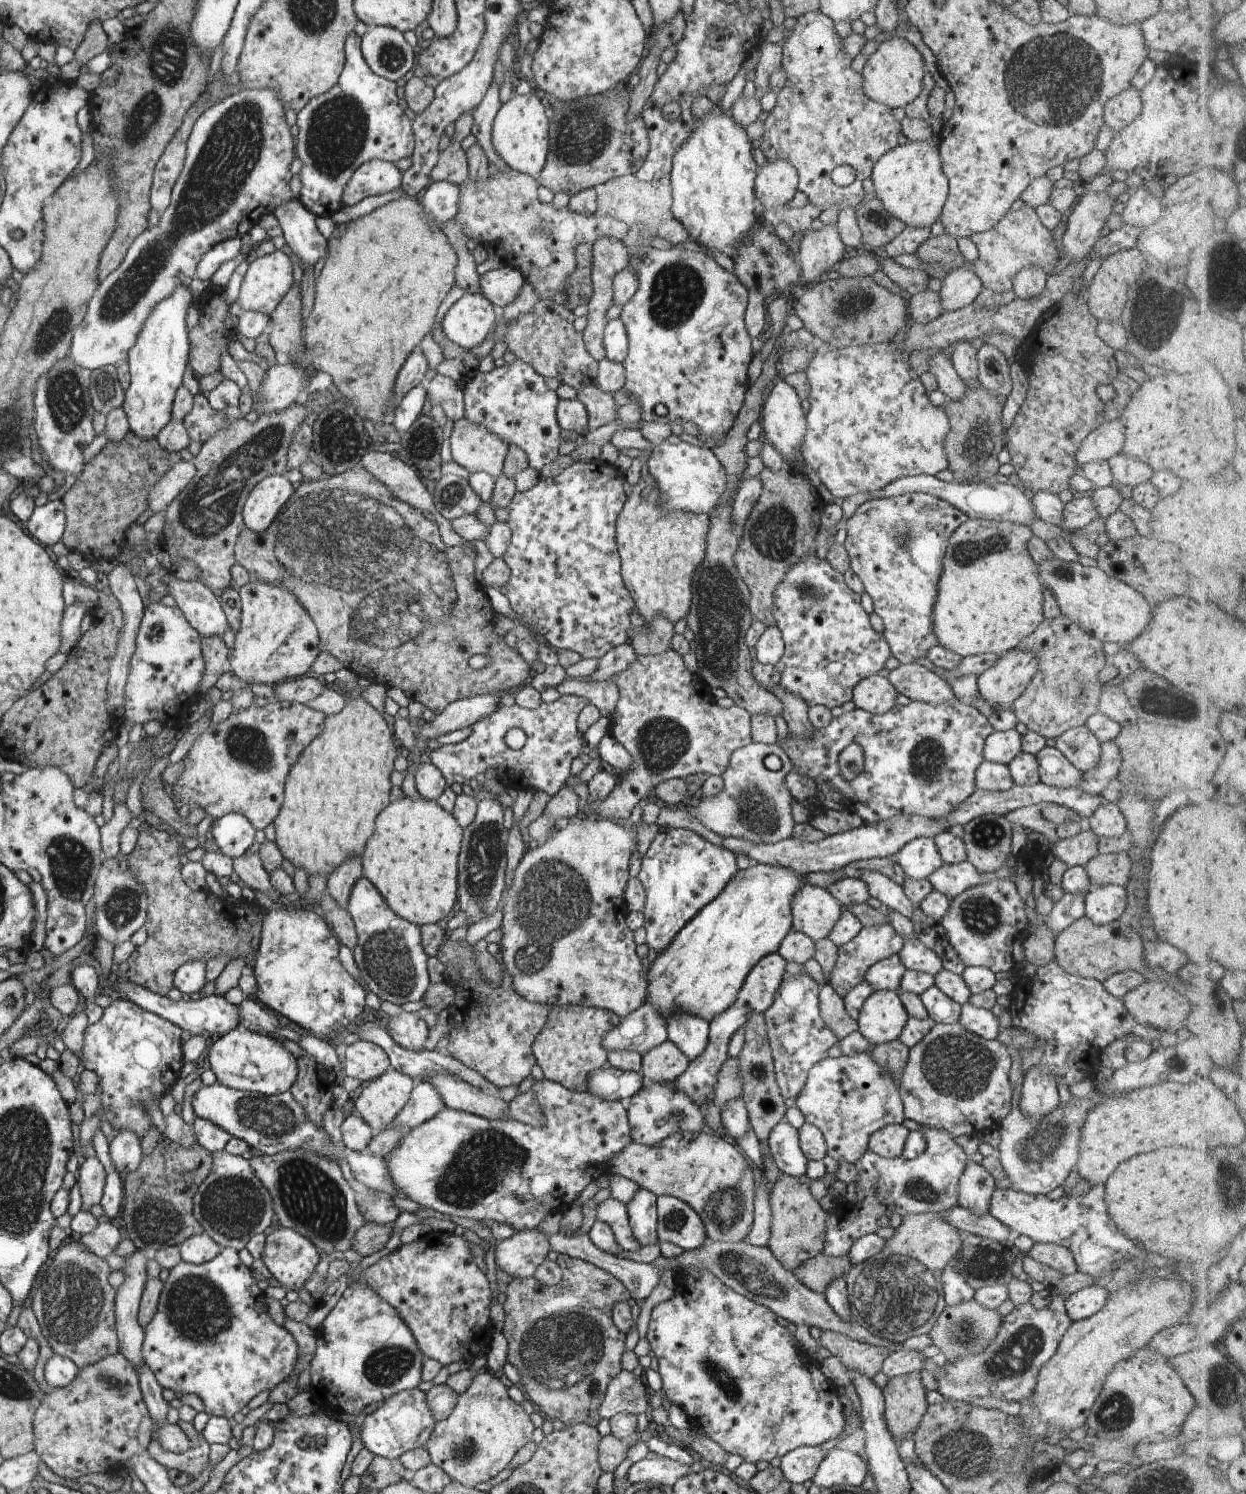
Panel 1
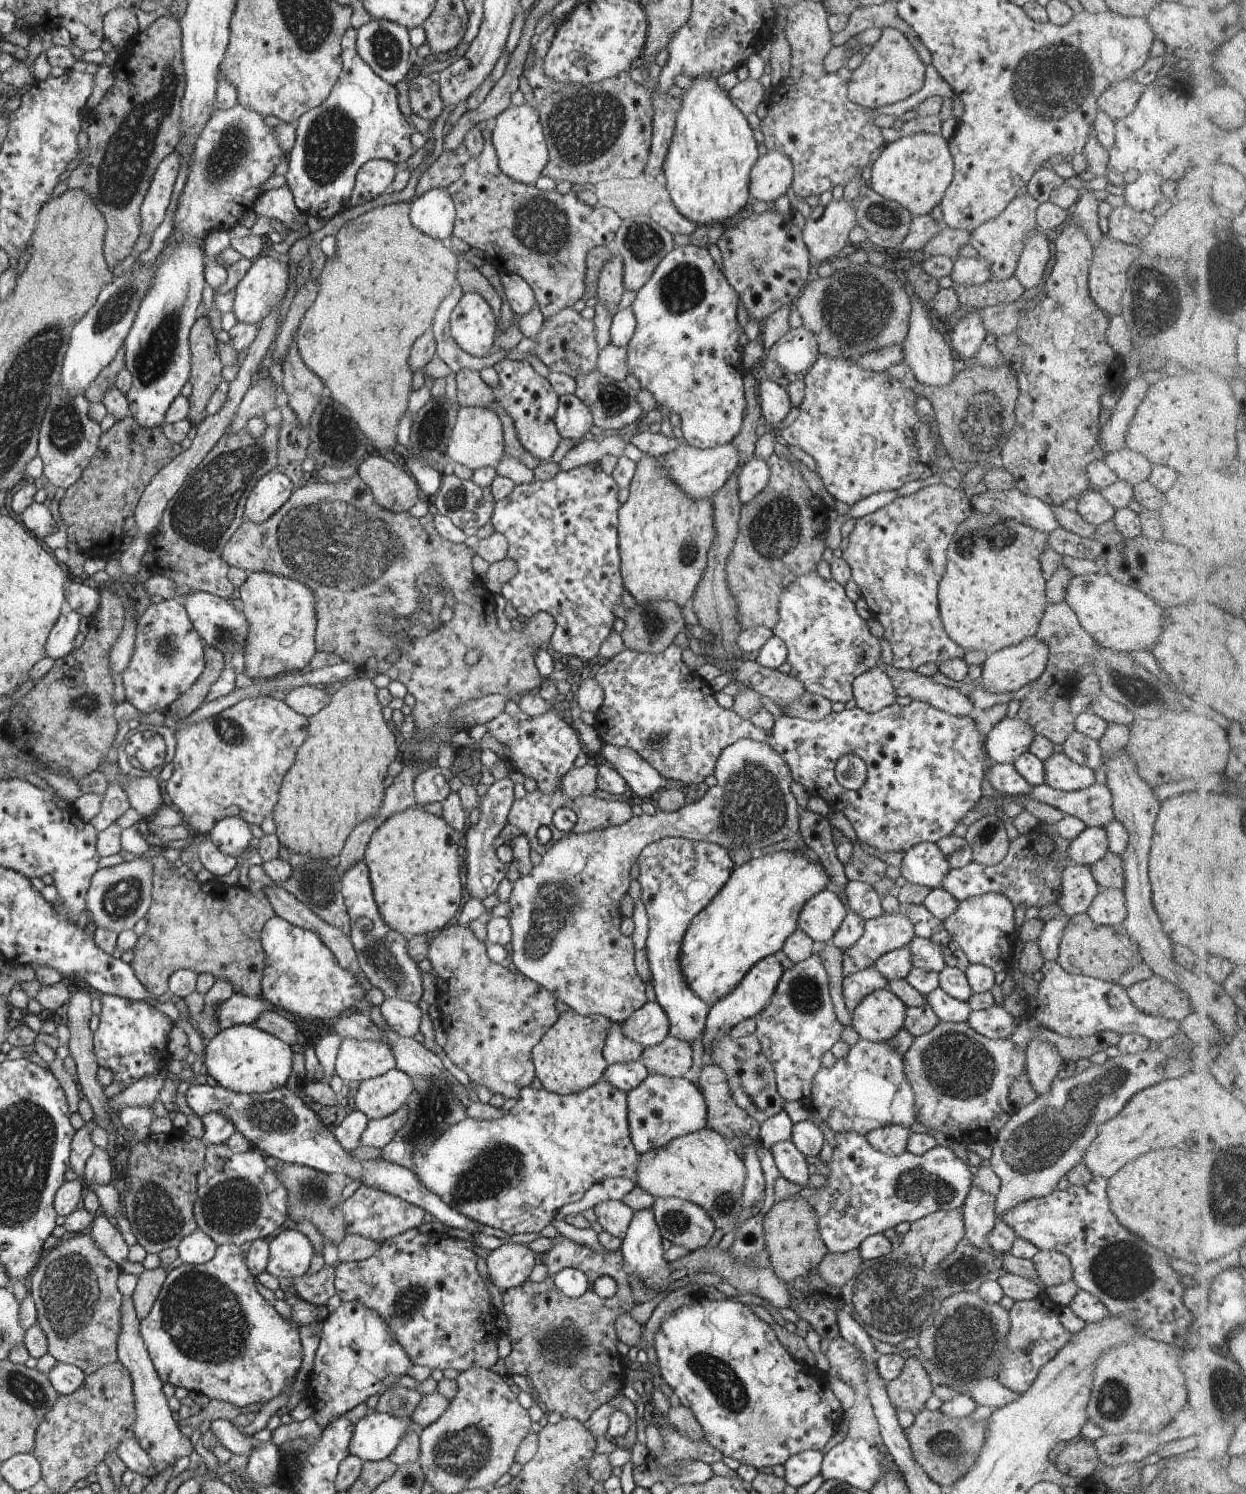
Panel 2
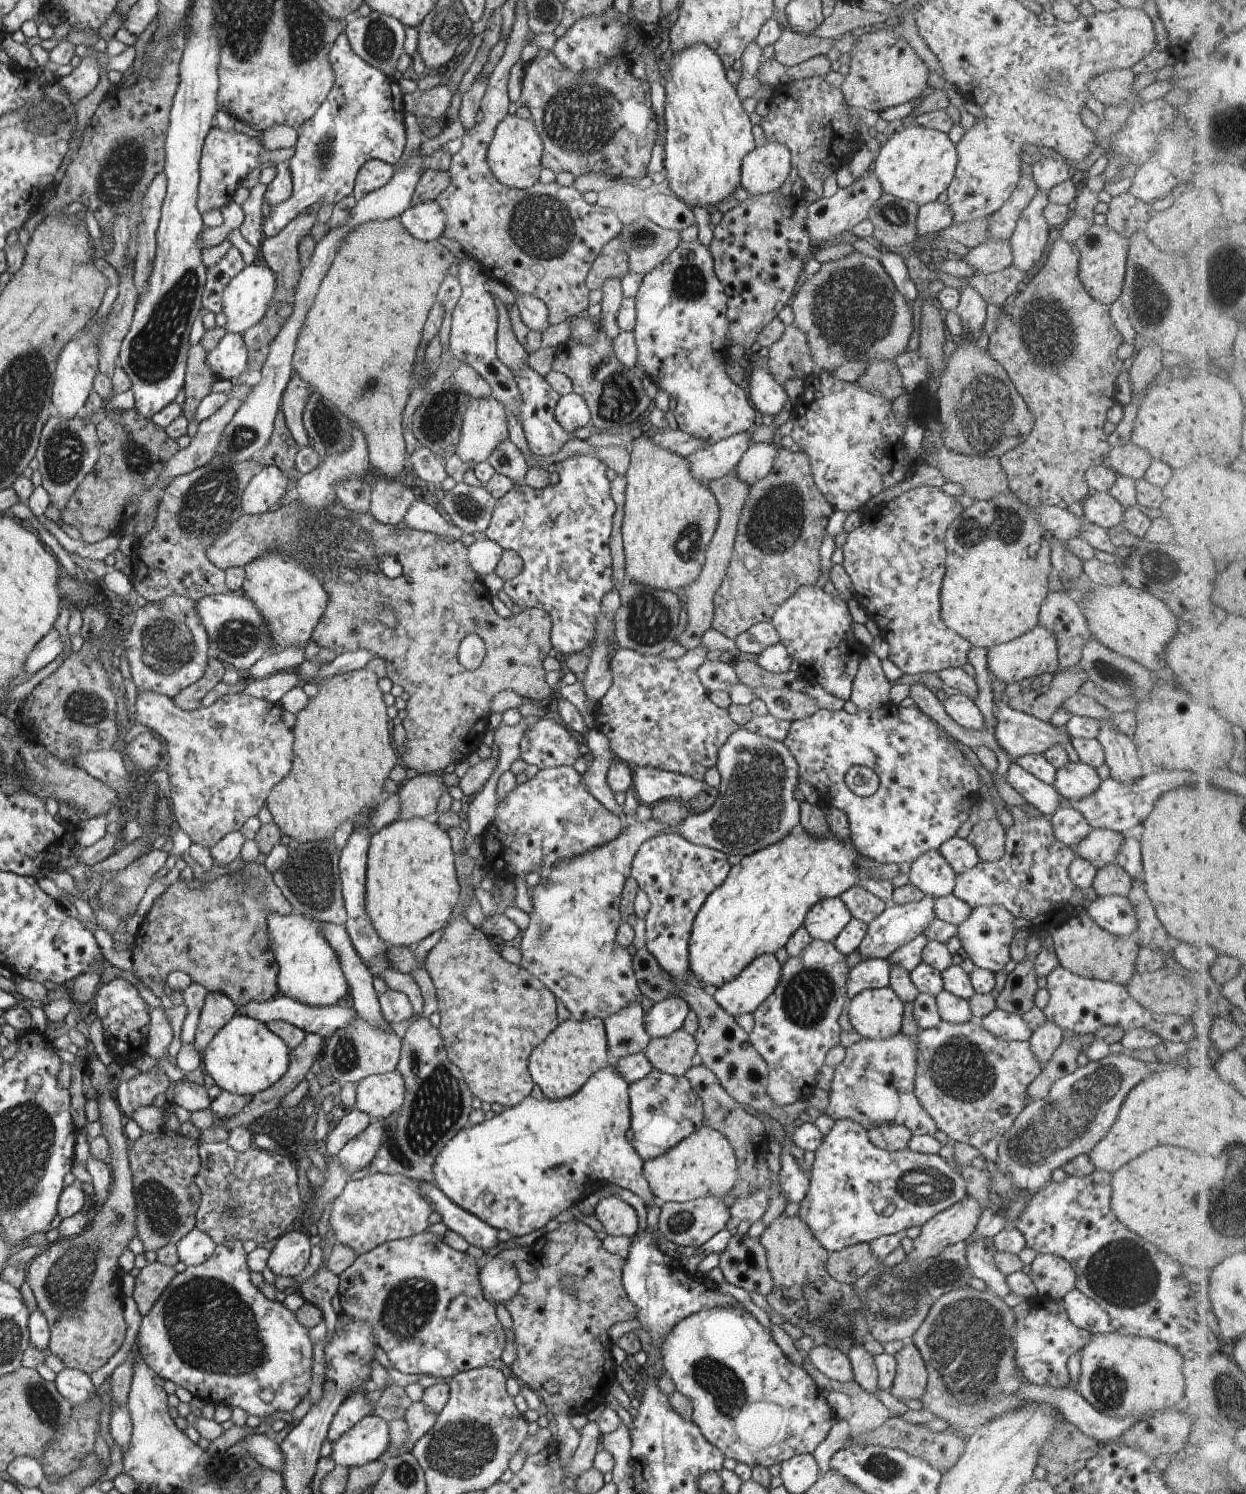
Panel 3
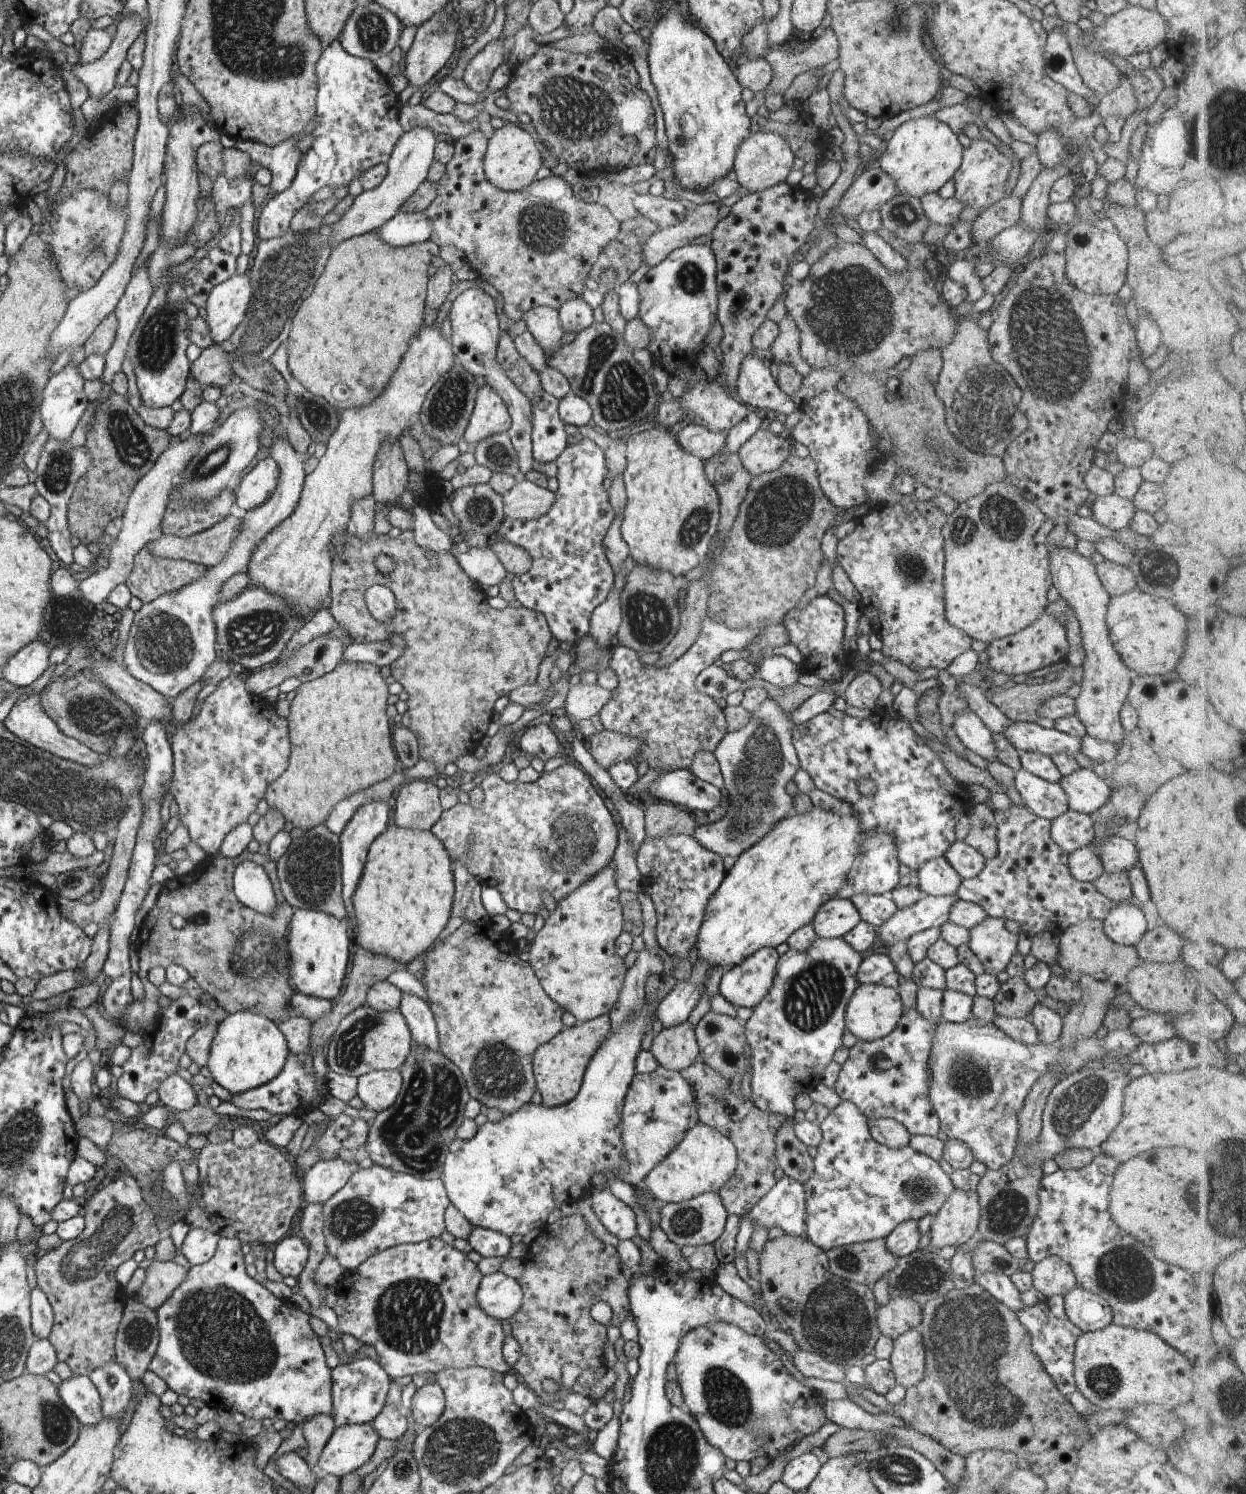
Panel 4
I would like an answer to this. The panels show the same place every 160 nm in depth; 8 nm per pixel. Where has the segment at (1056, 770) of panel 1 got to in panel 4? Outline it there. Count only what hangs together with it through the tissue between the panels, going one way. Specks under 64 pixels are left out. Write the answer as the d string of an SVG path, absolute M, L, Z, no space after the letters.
M1078 767L1070 774L1061 775L1059 783L1067 794L1070 810L1079 813L1091 815L1099 806L1107 803L1110 796L1106 780L1092 767Z

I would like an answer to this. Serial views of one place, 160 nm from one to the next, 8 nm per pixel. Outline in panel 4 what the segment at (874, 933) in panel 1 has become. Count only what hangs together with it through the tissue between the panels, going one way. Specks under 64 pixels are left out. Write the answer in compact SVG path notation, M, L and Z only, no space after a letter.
M926 895L912 906L897 909L885 923L877 927L880 949L906 942L920 931L941 927L949 920L950 909L957 900L956 895Z

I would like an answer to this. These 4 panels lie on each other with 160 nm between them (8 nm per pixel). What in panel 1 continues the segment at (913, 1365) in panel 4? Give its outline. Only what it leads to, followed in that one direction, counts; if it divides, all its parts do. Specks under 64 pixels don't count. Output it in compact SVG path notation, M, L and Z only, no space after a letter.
M920 1373L892 1377L883 1388L885 1420L896 1445L914 1434L927 1409L926 1392Z

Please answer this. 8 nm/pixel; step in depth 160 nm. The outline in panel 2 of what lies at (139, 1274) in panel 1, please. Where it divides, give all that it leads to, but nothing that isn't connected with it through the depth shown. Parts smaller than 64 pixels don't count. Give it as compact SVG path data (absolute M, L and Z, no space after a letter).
M131 1296L124 1297L123 1302L123 1330L119 1332L118 1362L126 1366L132 1376L137 1410L134 1438L136 1438L140 1446L152 1457L155 1469L157 1470L157 1474L152 1476L152 1478L155 1478L166 1467L170 1466L170 1464L175 1464L182 1456L189 1455L194 1447L190 1444L190 1438L182 1436L182 1432L178 1430L178 1424L174 1422L174 1418L170 1414L168 1400L166 1400L166 1396L162 1392L164 1382L159 1377L155 1363L147 1351L147 1344L141 1335L140 1318Z

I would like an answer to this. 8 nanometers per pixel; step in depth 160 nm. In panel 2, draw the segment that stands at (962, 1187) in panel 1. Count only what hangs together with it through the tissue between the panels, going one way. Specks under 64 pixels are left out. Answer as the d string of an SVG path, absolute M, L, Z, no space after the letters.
M971 1185L961 1206L965 1222L966 1238L979 1249L994 1254L989 1245L989 1234L998 1218L995 1210L995 1196Z

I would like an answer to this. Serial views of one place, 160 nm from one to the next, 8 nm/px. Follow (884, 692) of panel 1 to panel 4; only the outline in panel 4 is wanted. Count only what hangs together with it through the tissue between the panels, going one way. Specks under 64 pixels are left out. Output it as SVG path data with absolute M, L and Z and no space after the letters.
M861 669L847 687L844 698L850 706L868 708L872 711L882 690L883 686L878 677L871 671Z

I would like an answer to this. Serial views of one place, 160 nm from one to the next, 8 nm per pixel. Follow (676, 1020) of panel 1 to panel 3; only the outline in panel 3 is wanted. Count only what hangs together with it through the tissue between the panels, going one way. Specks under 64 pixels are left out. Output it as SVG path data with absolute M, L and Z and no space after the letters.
M662 833L648 839L644 844L641 844L640 850L636 853L634 860L631 864L631 876L638 883L639 888L644 890L648 895L650 900L650 909L645 917L645 929L646 929L646 942L644 948L649 950L649 953L656 958L659 967L669 974L671 978L674 980L684 980L687 981L686 974L689 971L689 938L691 930L693 929L693 922L698 914L700 908L708 896L710 896L711 892L714 892L725 880L728 876L729 870L731 869L730 864L728 863L727 854L725 852L707 847L702 845L694 845L689 840L686 840L683 836L677 835L676 833Z

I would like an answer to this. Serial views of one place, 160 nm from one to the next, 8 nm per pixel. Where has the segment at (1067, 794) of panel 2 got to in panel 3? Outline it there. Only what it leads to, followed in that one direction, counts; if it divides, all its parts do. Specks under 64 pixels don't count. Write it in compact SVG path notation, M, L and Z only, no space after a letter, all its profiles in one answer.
M1172 772L1150 774L1141 778L1138 784L1130 786L1109 777L1108 780L1103 780L1091 795L1083 796L1081 799L1072 799L1068 802L1060 796L1060 806L1076 809L1092 829L1110 829L1121 833L1140 822L1143 823L1154 810L1156 801L1170 790L1172 790Z

